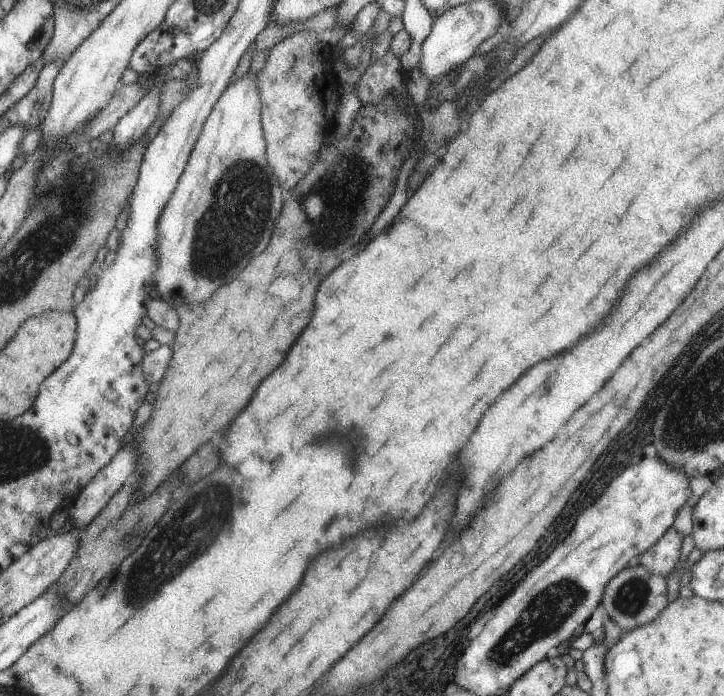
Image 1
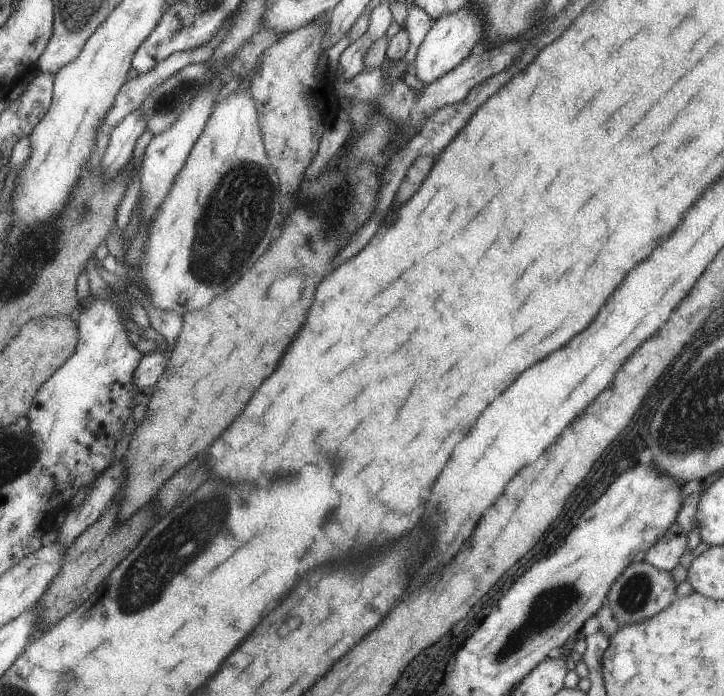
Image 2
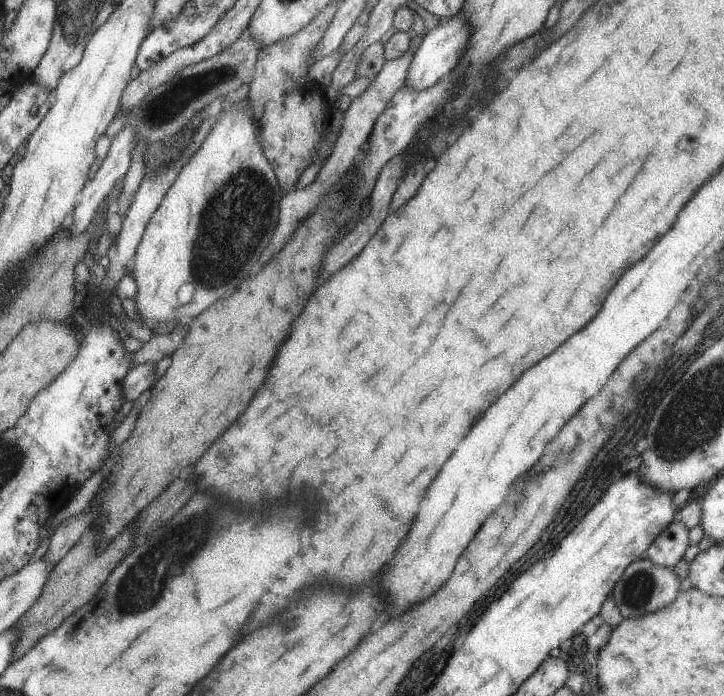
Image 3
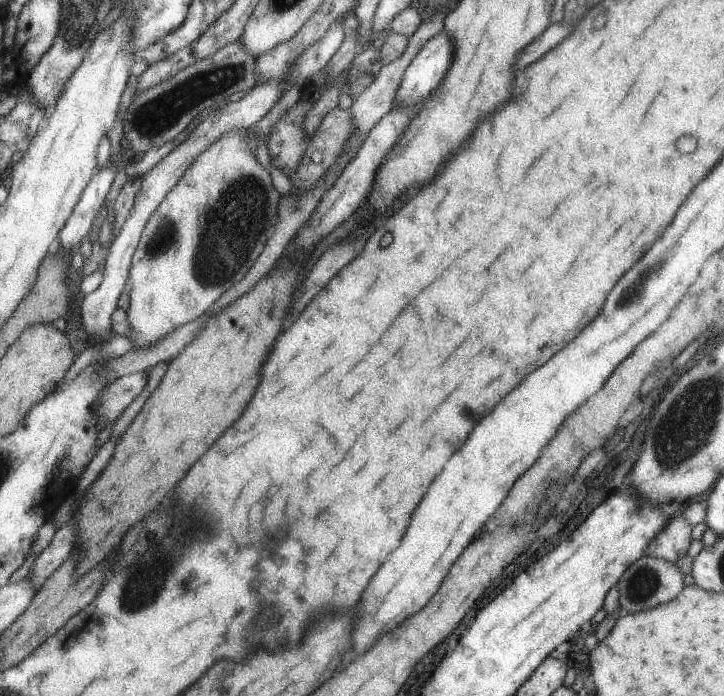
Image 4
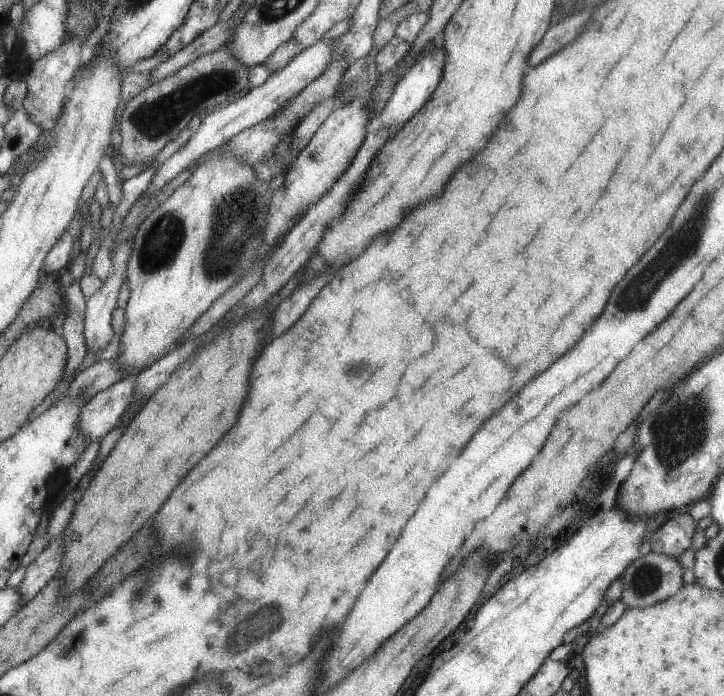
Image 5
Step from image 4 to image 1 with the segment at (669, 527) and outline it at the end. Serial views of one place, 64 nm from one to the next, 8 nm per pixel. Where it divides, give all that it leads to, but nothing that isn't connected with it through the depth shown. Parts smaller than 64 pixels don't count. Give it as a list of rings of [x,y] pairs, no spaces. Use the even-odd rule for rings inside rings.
[[[673,527],[667,528],[665,532],[647,550],[644,550],[639,557],[639,564],[647,568],[651,574],[667,576],[677,560],[681,548],[683,536]]]

